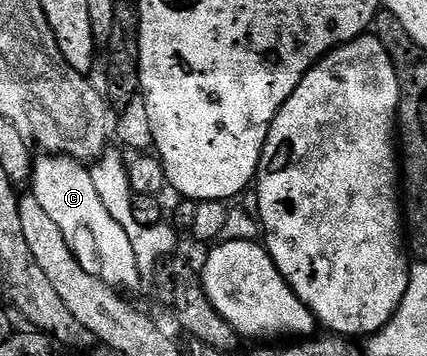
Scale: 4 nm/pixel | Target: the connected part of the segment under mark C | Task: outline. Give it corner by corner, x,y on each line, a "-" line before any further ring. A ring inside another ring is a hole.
41,154
32,165
30,194
38,201
38,205
42,205
42,209
46,209
47,215
58,224
58,229
62,229
66,245
70,245
74,257
78,257
78,265
82,265
86,273
98,277
98,281
115,287
121,293
134,290
142,282
138,261
134,257
134,245
130,245
126,229
122,229
122,225
110,217
110,209
102,205
102,197
98,197
98,188
94,185
91,170
81,160
72,159
69,155

